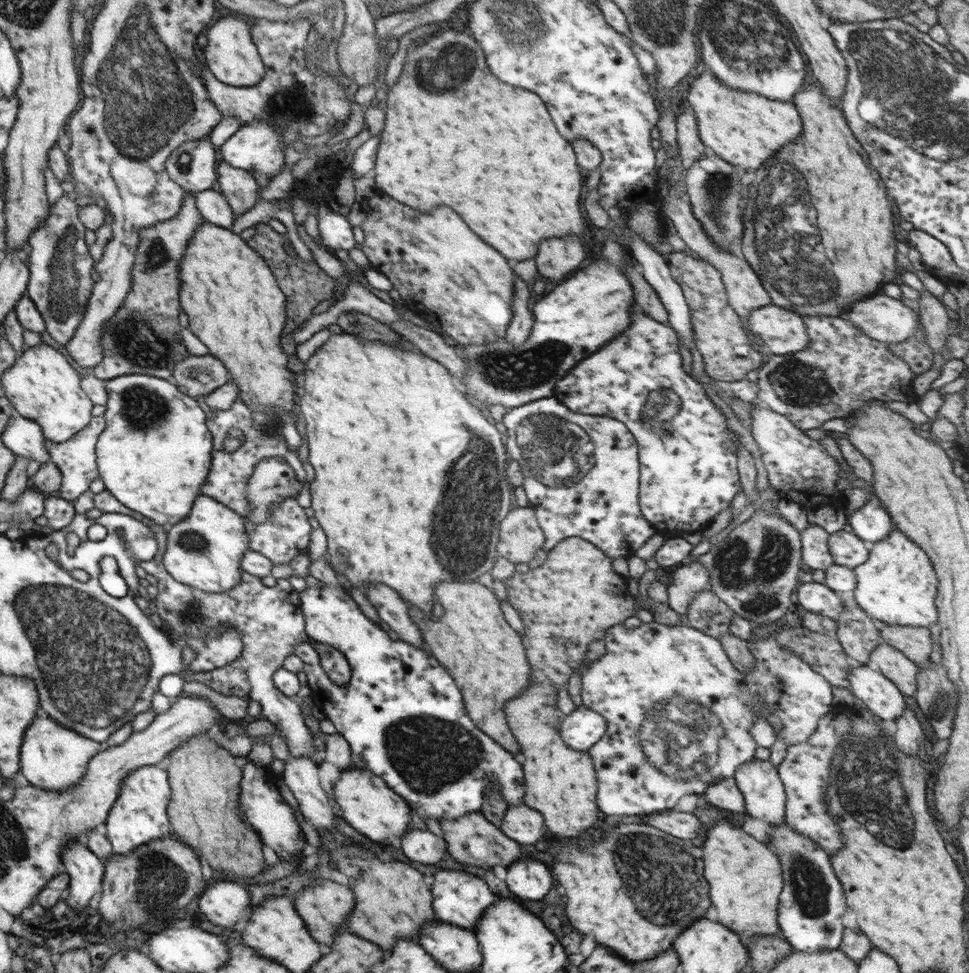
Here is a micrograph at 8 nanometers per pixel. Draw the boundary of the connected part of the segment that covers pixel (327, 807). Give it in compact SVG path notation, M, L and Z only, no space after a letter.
M288 755L282 778L298 801L302 816L322 832L336 832L336 820L342 817L342 811L320 786L318 768L319 765L306 756Z

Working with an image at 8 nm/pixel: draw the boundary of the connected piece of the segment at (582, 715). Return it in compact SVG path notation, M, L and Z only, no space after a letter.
M580 706L566 717L559 730L566 746L578 752L587 752L602 738L607 726L598 712Z

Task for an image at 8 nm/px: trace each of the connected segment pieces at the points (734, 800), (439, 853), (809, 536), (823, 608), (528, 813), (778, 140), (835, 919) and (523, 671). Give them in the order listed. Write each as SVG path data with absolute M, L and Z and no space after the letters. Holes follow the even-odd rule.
M720 778L720 780L708 783L705 798L710 805L730 812L745 814L744 797L742 791L732 778Z
M410 826L410 830L401 838L403 856L420 864L439 864L447 851L445 838L436 836L429 829L422 830Z
M809 524L800 534L801 561L809 570L826 570L834 564L834 558L829 553L829 534L824 528Z
M815 581L799 585L796 590L795 603L801 604L808 612L822 614L835 621L838 620L844 608L844 602L840 599L838 592Z
M526 804L510 806L499 829L518 844L536 844L546 831L542 816Z
M708 70L692 84L688 101L690 110L697 118L699 137L708 150L744 170L758 170L770 156L774 156L776 150L780 150L786 142L792 142L802 134L802 120L793 102L774 102L756 92L732 90L722 85Z
M786 822L772 827L773 834L770 835L770 844L776 855L778 855L782 867L782 879L784 879L777 911L780 935L790 943L791 948L798 951L824 952L838 950L845 930L841 920L845 911L845 904L842 902L842 895L845 892L836 873L833 871L830 856L822 848L818 848L818 844L814 844L810 838L794 832Z
M477 580L438 584L436 596L448 614L444 614L444 624L434 620L418 624L428 652L454 678L474 724L508 752L518 754L520 748L508 730L504 704L520 696L530 686L532 671L521 636L504 619L500 601L492 589ZM430 628L434 630L434 636Z

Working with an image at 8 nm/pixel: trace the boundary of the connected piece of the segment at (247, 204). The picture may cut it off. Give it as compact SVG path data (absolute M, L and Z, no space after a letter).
M222 160L218 172L220 173L218 179L220 193L228 200L236 220L253 208L262 188L252 173L242 168L234 168L226 160Z

